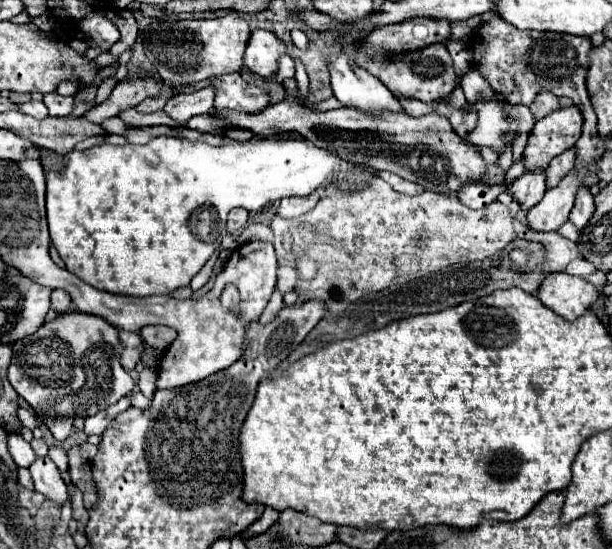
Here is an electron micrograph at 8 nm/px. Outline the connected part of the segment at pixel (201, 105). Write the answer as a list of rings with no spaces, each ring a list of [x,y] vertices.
[[[207,85],[193,93],[179,93],[171,97],[165,103],[163,111],[173,119],[177,127],[187,127],[187,121],[193,115],[203,115],[213,109],[213,99],[215,99],[215,89]]]

